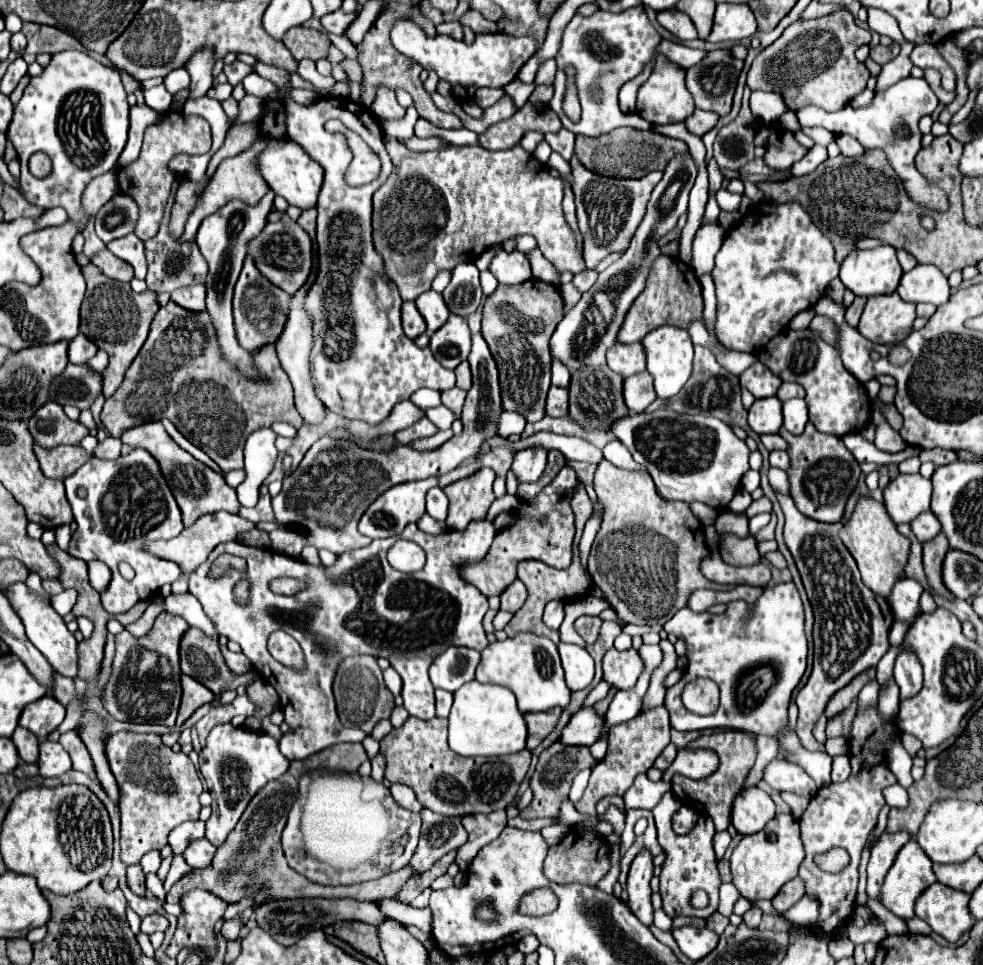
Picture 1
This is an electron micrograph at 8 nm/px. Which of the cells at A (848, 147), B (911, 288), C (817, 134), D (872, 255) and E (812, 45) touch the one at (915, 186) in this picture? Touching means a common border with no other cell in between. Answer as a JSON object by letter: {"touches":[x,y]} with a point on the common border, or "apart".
{"A":{"touches":[854,137]},"B":"apart","C":{"touches":[820,127]},"D":"apart","E":{"touches":[821,107]}}

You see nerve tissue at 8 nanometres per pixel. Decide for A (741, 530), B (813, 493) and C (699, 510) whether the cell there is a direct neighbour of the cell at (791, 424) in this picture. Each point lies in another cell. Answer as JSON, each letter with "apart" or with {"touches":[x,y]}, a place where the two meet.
{"A":"apart","B":{"touches":[797,434]},"C":"apart"}

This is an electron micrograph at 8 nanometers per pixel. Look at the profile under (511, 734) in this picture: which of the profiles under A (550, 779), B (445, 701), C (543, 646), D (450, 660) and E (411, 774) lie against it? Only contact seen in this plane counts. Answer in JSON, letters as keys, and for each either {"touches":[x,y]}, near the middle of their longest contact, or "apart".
{"A":"apart","B":{"touches":[451,706]},"C":{"touches":[504,687]},"D":{"touches":[463,684]},"E":{"touches":[474,755]}}

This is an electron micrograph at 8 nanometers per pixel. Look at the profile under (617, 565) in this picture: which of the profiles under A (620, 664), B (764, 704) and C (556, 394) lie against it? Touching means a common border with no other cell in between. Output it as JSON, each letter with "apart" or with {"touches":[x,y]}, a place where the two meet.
{"A":"apart","B":{"touches":[672,615]},"C":"apart"}

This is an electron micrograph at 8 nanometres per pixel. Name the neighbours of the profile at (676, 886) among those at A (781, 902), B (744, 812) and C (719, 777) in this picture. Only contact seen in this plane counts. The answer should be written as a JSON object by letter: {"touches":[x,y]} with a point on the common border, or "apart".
{"A":"apart","B":"apart","C":{"touches":[711,818]}}

